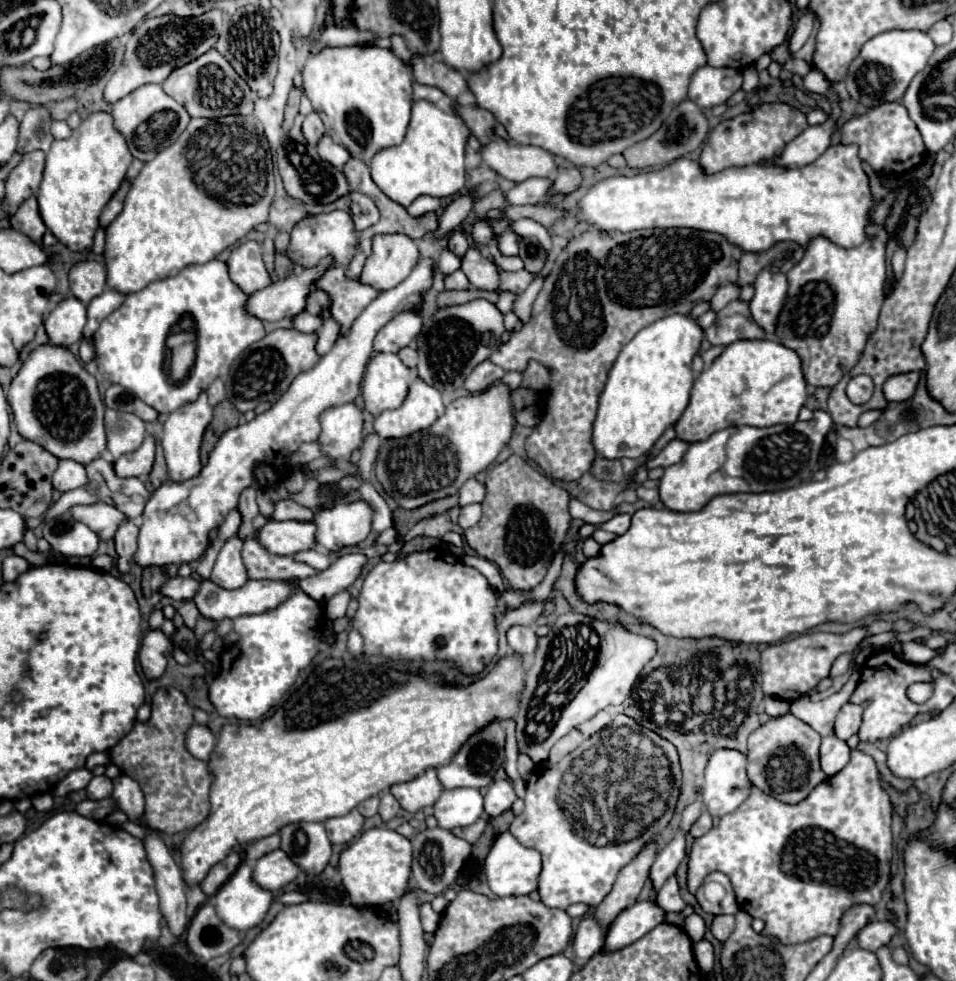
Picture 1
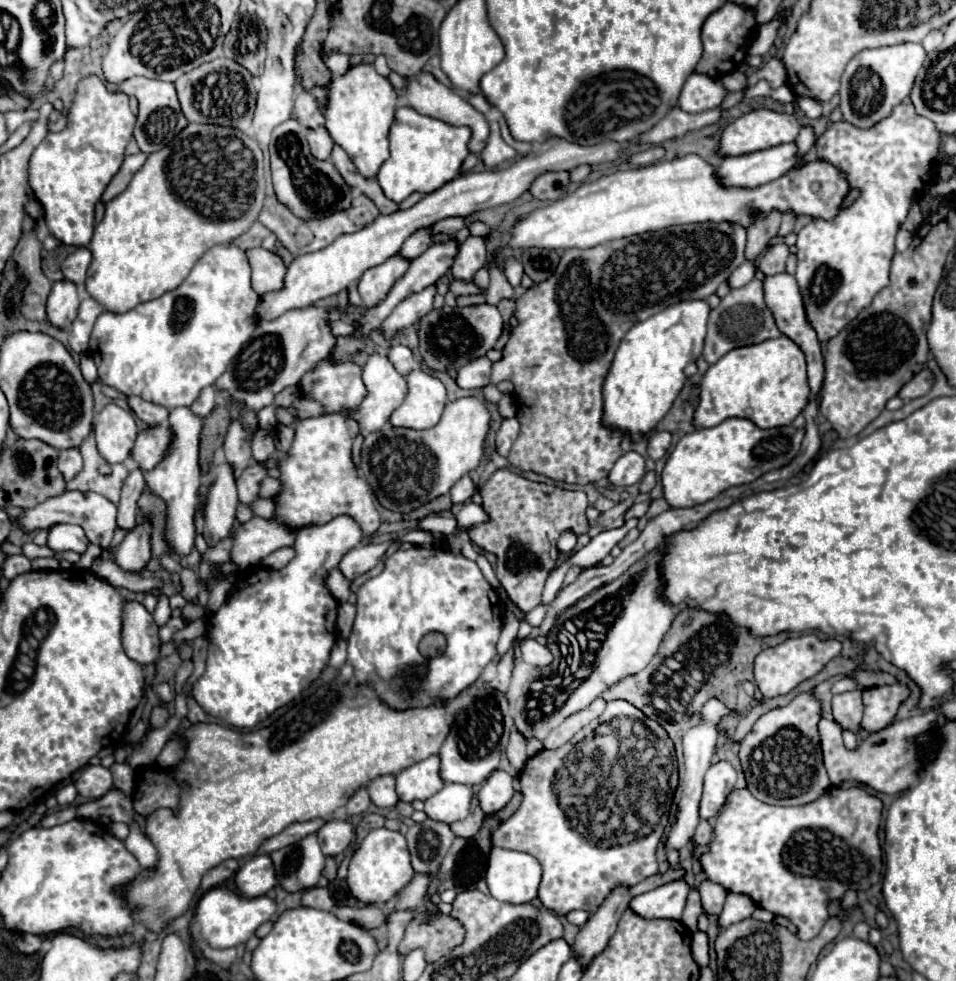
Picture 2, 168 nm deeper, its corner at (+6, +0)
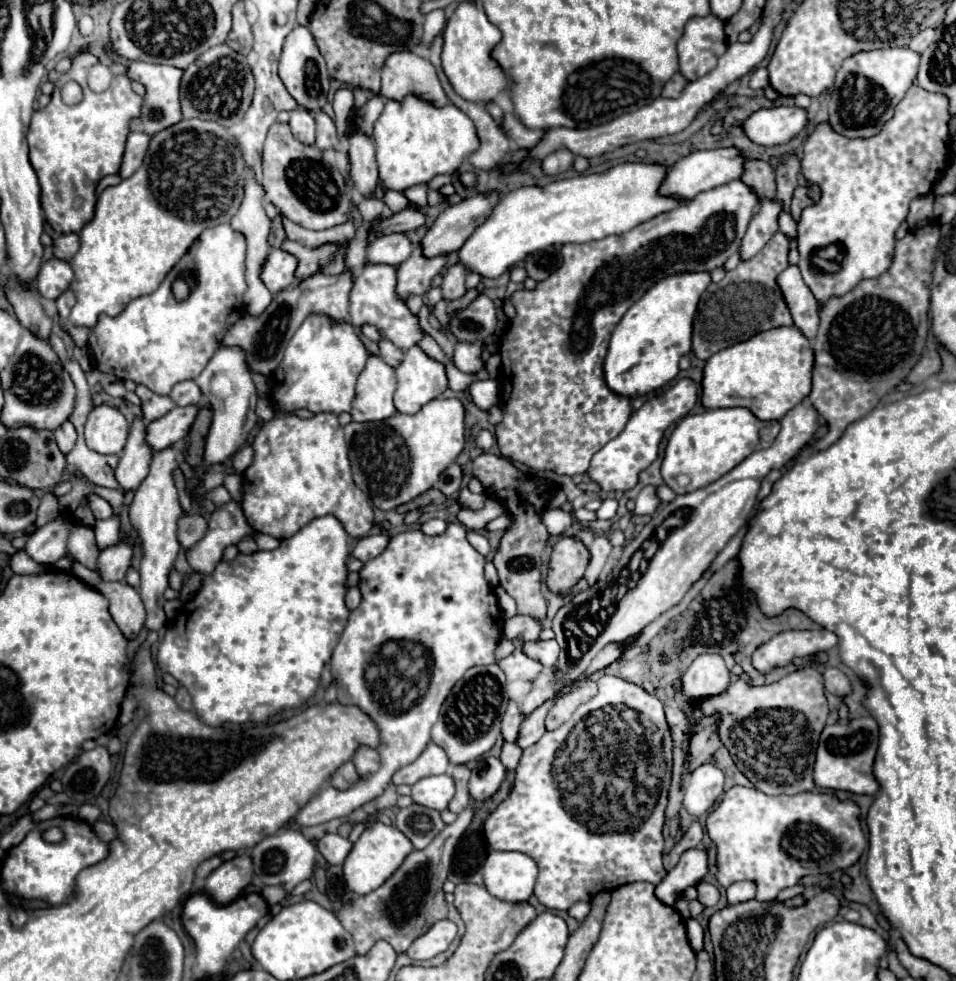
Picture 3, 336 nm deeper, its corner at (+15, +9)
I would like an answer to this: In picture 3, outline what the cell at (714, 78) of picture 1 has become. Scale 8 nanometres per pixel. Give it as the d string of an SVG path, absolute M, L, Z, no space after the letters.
M674 73L674 77L664 85L664 91L662 91L662 97L670 97L670 99L676 99L676 97L680 97L682 95L682 91L684 91L684 87L688 85L690 81L684 77L684 75L680 75L680 73Z

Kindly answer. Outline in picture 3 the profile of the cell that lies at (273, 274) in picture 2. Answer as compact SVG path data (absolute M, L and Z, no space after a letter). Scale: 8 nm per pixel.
M272 249L268 253L268 259L262 265L260 279L268 287L270 293L282 291L294 283L294 269L296 269L296 257L282 251Z

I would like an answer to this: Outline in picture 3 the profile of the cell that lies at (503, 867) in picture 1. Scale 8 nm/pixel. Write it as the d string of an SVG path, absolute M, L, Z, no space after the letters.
M490 851L484 863L488 893L504 901L528 901L536 875L536 861L520 851Z

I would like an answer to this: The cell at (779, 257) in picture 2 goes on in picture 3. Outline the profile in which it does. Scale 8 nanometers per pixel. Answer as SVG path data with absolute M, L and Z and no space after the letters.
M776 233L756 257L738 263L738 267L728 271L720 283L708 285L708 289L700 297L698 313L694 319L692 351L696 357L708 359L720 349L726 349L730 345L754 337L758 331L792 325L790 311L776 285L778 273L788 267L786 259L788 259L788 239L784 233Z

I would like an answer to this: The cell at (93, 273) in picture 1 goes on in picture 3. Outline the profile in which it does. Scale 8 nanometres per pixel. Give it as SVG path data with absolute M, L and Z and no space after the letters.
M68 233L68 235L60 235L54 241L54 257L62 259L62 261L70 261L80 249L80 239L76 233Z

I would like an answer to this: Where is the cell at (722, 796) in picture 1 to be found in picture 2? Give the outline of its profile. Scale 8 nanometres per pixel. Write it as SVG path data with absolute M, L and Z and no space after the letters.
M729 762L713 764L705 774L699 816L706 821L713 820L723 808L729 792L735 788L735 782L737 782L737 772Z

